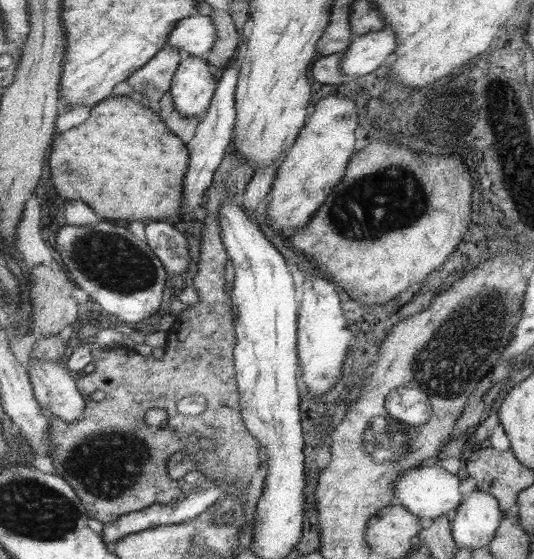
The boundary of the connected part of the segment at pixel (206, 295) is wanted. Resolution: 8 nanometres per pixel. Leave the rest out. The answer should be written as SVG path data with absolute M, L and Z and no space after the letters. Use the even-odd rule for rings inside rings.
M229 148L223 163L219 165L215 178L207 190L205 202L206 218L204 228L201 232L200 257L198 270L193 277L193 286L201 296L199 304L189 304L187 308L177 316L175 323L167 331L167 340L164 346L162 358L155 359L152 356L139 354L134 349L123 348L99 348L95 337L97 337L97 322L91 320L83 330L79 330L78 344L93 343L93 362L96 367L92 373L77 376L78 390L83 394L86 408L83 417L74 424L68 424L65 420L53 416L48 412L50 418L49 436L51 436L50 457L52 458L55 473L63 476L84 502L90 518L95 518L103 524L113 523L133 511L145 510L154 504L174 504L177 494L155 494L155 492L175 492L179 486L179 480L171 479L167 462L176 452L184 451L185 455L196 456L197 470L201 474L208 474L209 478L221 481L219 485L230 485L240 490L245 490L250 478L257 472L261 464L261 445L259 439L253 437L247 429L244 416L241 416L240 386L237 381L236 359L234 351L238 343L236 336L236 316L233 314L232 294L228 294L227 278L225 278L225 266L229 264L229 252L223 242L223 230L219 222L221 205L227 201L229 193L243 198L248 184L257 172L257 165L247 161L243 155L239 155L237 149ZM103 391L106 393L101 402L93 400L93 392ZM162 409L167 412L167 427L158 427L159 432L133 438L123 434L133 434L133 428L139 424L147 426L146 417L150 411Z

